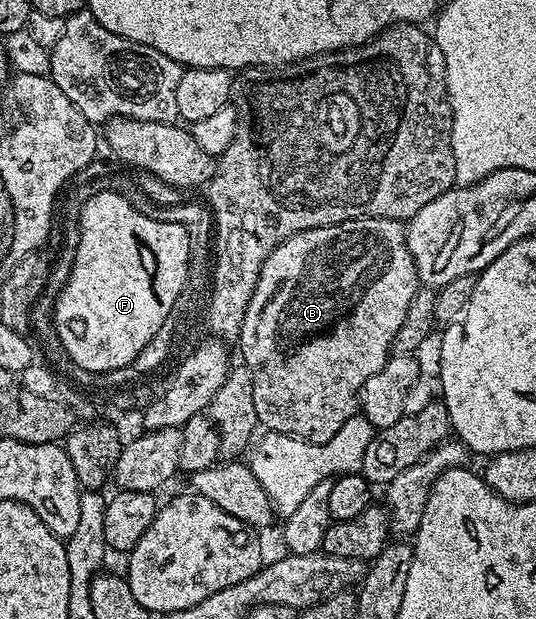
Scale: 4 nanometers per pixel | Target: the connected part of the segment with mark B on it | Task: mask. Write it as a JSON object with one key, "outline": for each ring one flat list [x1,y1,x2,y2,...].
{"outline":[[358,218,325,228,297,232,289,236,277,249,272,250,269,260,265,260,259,273,257,288,249,300,249,308,245,312,245,320,241,324,241,332,237,339,239,354,243,357,240,358,242,365,246,366,253,376,253,408,257,408,259,426,276,434,300,438,302,442,325,444,333,440,333,436,341,432,341,424,345,424,345,420,356,417,359,410,359,393,365,380,369,380,369,376,377,376,377,372,385,368,387,359,393,353,391,345,397,336,397,328,405,324,409,304,413,304,413,296,419,289,421,289,421,283,415,271,413,256,407,247,404,223,393,218]]}

